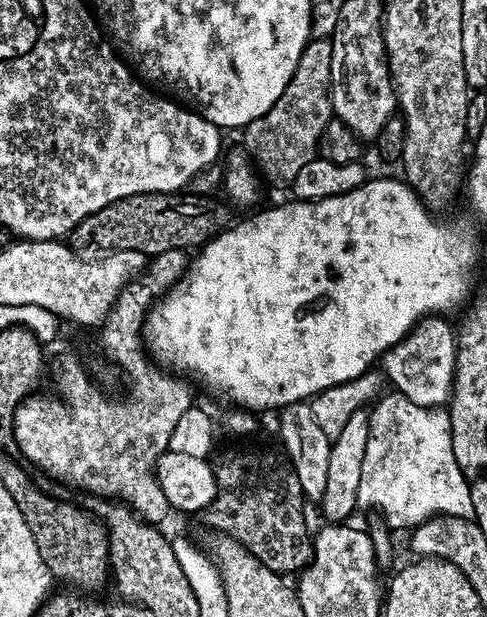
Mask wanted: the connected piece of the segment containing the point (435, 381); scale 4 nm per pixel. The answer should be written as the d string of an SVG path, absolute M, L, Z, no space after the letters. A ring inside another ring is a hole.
M423 319L414 331L397 345L394 345L383 358L383 372L388 384L393 385L398 394L419 407L436 409L450 404L453 386L457 380L457 339L458 334L445 319Z

